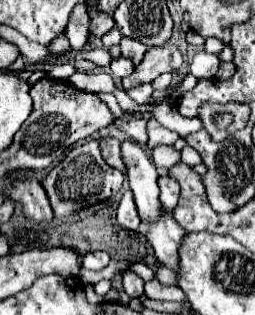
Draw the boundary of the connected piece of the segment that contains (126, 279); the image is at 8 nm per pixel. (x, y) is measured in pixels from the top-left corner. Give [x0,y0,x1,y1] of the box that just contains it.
[123,269,145,297]

